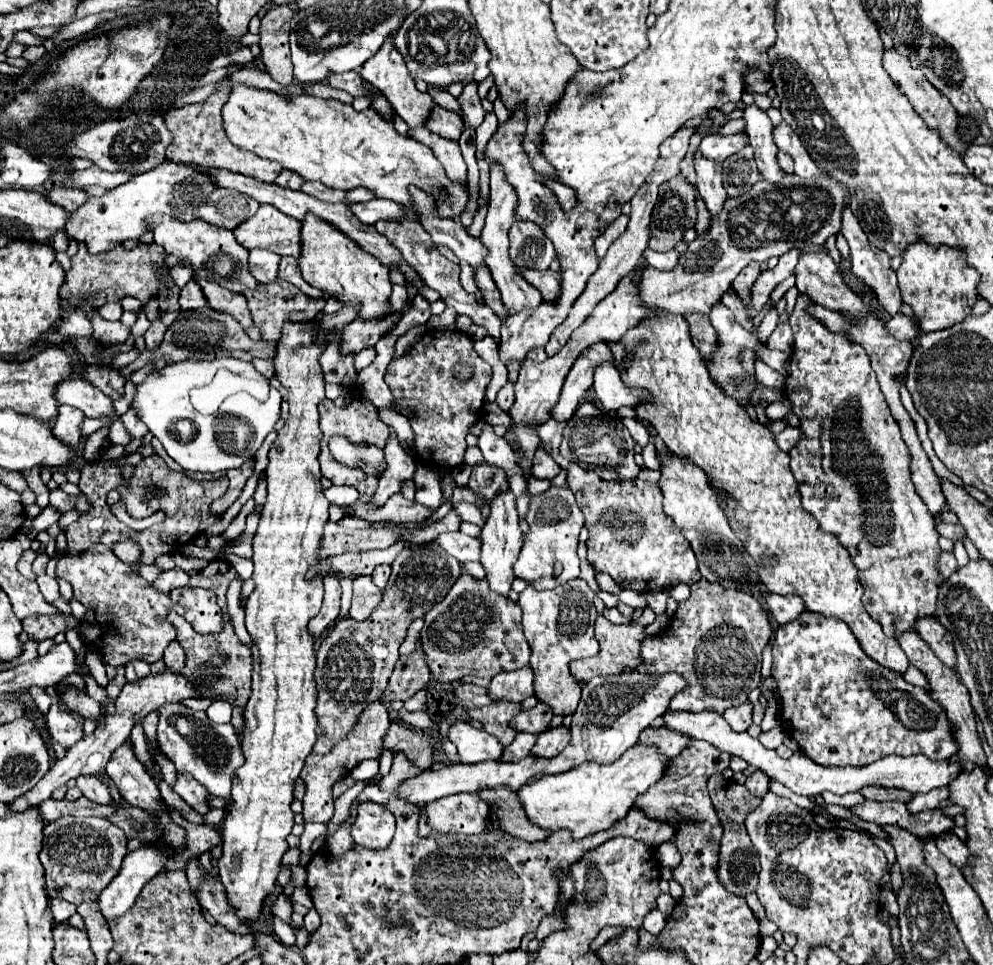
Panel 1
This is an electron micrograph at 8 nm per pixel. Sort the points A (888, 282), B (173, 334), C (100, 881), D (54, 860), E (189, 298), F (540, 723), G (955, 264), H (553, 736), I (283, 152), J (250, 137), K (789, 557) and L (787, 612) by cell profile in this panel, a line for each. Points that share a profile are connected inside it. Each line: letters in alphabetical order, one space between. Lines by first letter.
A
B
C D
E
F
G
H
I J
K
L

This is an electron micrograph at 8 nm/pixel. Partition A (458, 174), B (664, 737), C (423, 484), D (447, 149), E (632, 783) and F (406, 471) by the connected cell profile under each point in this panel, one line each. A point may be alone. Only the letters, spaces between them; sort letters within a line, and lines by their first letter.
A D
B
C
E
F

